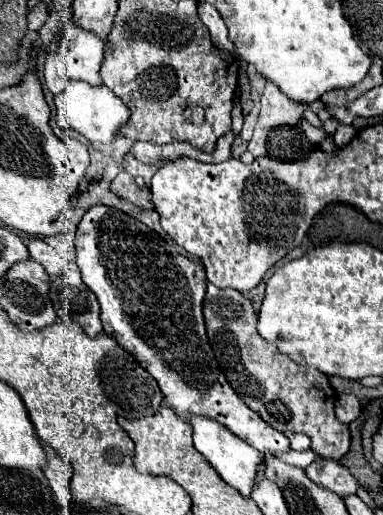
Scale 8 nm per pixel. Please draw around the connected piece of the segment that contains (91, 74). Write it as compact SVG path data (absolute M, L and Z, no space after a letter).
M67 20L63 24L57 48L59 72L65 74L69 80L83 80L93 86L99 86L103 46L105 44L101 38L97 38L97 34L83 30L73 20Z

